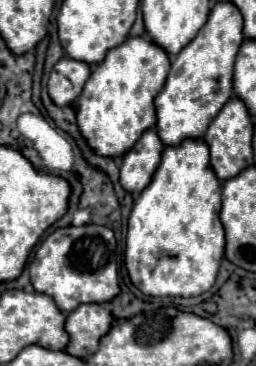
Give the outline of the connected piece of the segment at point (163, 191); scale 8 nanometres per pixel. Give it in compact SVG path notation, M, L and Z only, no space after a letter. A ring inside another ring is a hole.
M187 138L179 146L165 146L161 164L149 186L137 196L129 226L125 266L131 282L147 296L197 296L215 284L215 276L225 254L225 234L219 220L221 182L209 162L209 146L199 138Z

